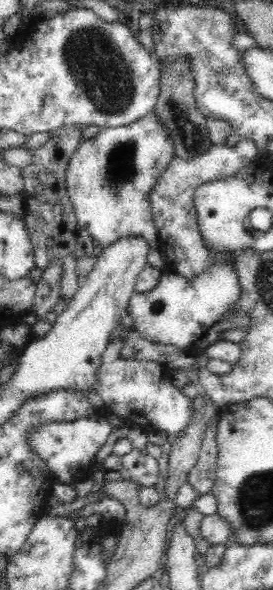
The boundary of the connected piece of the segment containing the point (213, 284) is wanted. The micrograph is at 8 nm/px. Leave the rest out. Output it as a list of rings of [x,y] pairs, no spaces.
[[[214,264],[207,272],[187,280],[184,276],[163,270],[158,285],[146,293],[134,292],[126,314],[132,318],[132,331],[160,345],[172,345],[195,359],[206,347],[218,341],[221,331],[242,329],[248,324],[246,314],[234,314],[234,303],[240,299],[240,286],[228,264]]]

